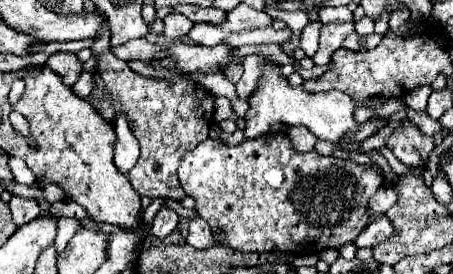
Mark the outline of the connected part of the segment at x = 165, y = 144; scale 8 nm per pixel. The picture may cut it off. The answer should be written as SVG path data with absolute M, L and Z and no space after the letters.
M103 28L103 32L95 36L95 42L91 46L91 50L97 52L99 56L95 74L99 74L99 78L107 84L109 94L119 100L121 110L127 114L133 134L141 144L141 156L127 174L129 182L133 190L139 192L139 196L149 196L149 198L161 196L179 202L185 198L185 192L177 180L179 162L189 150L207 140L213 122L215 96L207 92L203 86L191 84L191 80L187 78L155 80L135 74L127 66L127 62L111 54L111 50L107 48L109 46L107 40L109 40L109 28Z

